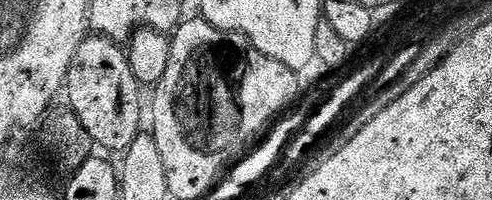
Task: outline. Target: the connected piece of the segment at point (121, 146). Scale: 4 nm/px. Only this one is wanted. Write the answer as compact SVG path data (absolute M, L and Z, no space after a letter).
M90 34L86 36L85 41L75 50L75 58L71 62L71 70L67 81L67 96L69 92L69 104L72 115L77 117L77 121L91 134L94 145L106 153L117 152L124 154L135 142L135 138L142 135L141 128L141 92L143 86L135 78L131 70L131 62L126 49L118 41L110 40L108 36L98 36Z

